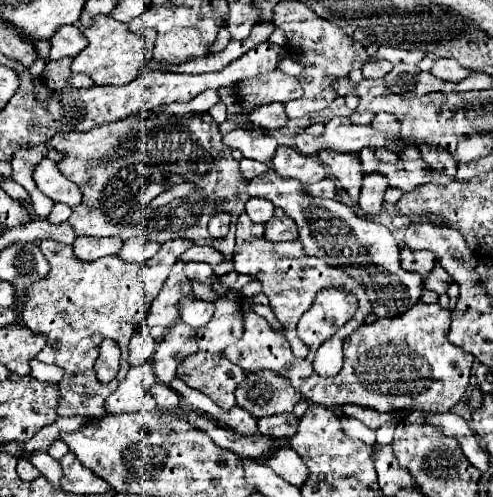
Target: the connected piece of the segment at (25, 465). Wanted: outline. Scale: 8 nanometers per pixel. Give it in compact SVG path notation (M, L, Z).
M20 459L18 461L18 475L22 481L34 481L40 477L40 471L32 463L28 463L28 459Z

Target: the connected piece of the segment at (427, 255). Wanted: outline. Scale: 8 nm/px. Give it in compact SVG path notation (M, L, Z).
M404 247L400 251L400 263L406 271L412 271L412 273L420 273L422 277L430 275L432 267L434 267L434 259L432 259L432 253L430 251L412 251L408 247Z

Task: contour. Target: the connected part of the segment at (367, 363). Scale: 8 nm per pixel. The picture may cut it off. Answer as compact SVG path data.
M420 301L400 317L378 319L372 325L358 327L344 341L342 371L330 379L322 379L318 373L314 373L314 349L308 347L308 357L298 359L292 355L286 337L272 331L270 325L252 309L244 309L242 319L242 339L222 349L222 355L240 365L246 373L270 369L284 375L296 387L296 391L302 393L302 397L316 405L332 407L350 403L382 413L400 409L448 411L462 399L462 393L466 393L470 383L474 357L448 341L450 309L444 309L438 303L426 305Z

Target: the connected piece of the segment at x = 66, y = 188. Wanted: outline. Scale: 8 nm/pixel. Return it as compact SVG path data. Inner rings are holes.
M44 159L36 169L34 169L34 181L36 187L50 197L52 201L60 201L66 203L68 207L76 207L82 201L82 191L80 187L76 187L76 183L72 183L70 179L66 179L60 171L58 165L50 159Z

